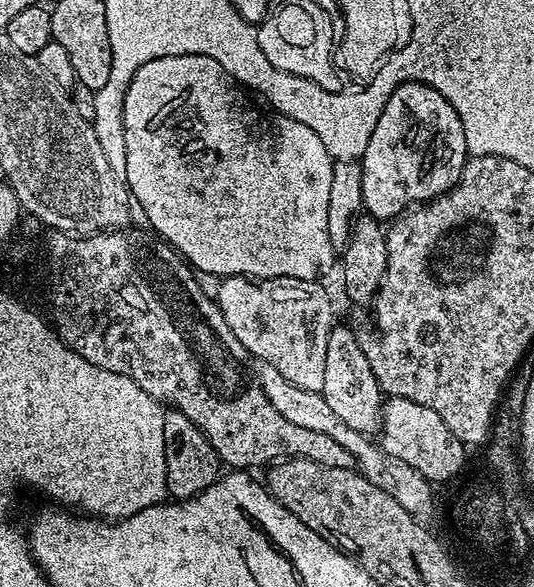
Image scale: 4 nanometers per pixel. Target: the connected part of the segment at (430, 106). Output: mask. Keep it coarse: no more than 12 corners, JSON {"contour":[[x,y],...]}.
{"contour":[[430,85],[391,88],[359,160],[363,210],[391,221],[470,156]]}

